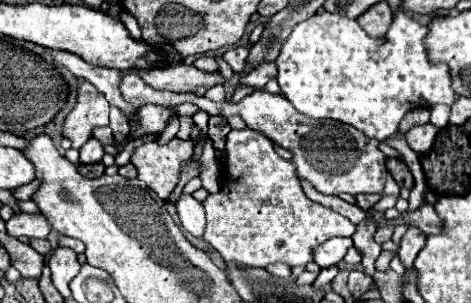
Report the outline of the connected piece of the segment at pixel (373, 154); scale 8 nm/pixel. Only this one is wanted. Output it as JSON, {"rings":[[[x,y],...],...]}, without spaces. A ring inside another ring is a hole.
{"rings":[[[126,72],[122,78],[122,96],[130,100],[134,106],[144,104],[162,104],[162,106],[176,106],[182,102],[194,102],[198,108],[206,110],[210,116],[242,116],[242,120],[252,130],[260,130],[264,136],[268,136],[272,142],[280,144],[282,148],[290,150],[294,154],[294,164],[298,170],[298,176],[306,178],[318,192],[322,194],[342,194],[348,192],[352,196],[356,194],[380,194],[384,190],[386,182],[386,156],[378,148],[378,140],[372,140],[364,136],[364,132],[340,124],[334,120],[312,120],[304,118],[286,96],[282,94],[270,94],[266,90],[256,90],[254,94],[246,96],[244,100],[232,104],[232,102],[213,102],[207,98],[194,96],[194,94],[180,94],[180,92],[156,92],[150,88],[138,72]]]}

